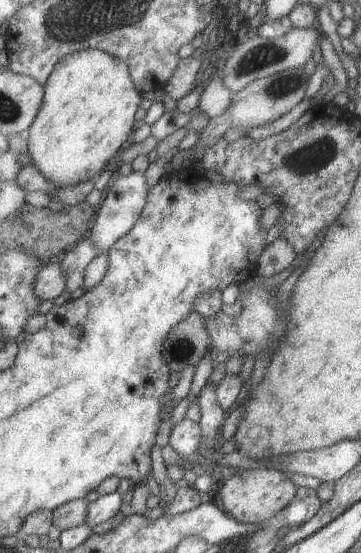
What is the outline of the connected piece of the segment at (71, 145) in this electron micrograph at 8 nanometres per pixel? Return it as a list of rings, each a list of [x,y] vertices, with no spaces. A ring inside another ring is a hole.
[[[102,49],[70,53],[56,65],[44,89],[43,107],[27,132],[32,164],[62,189],[96,179],[135,132],[142,95],[136,89],[130,65]]]

